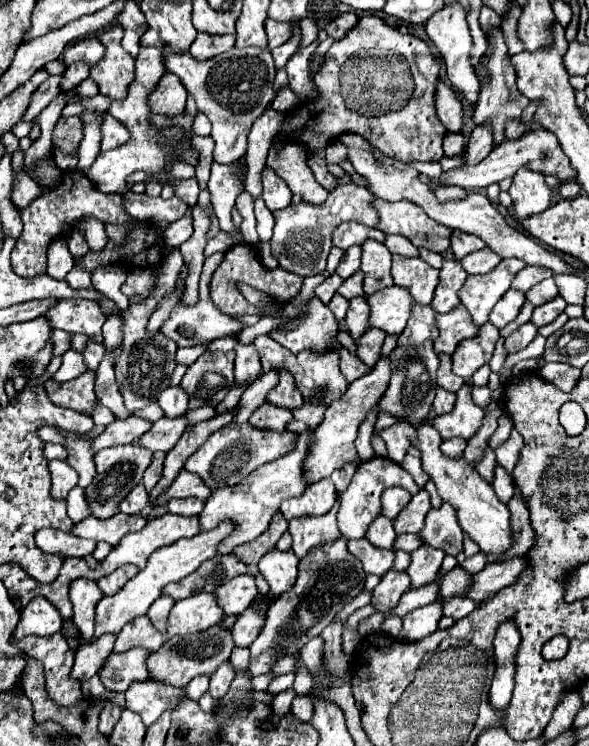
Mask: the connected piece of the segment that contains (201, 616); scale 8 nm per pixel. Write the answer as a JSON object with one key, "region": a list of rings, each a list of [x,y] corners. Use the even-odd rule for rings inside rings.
{"region":[[[201,592],[199,596],[189,596],[179,602],[175,602],[171,616],[169,616],[169,626],[167,626],[167,636],[185,636],[193,632],[207,630],[223,620],[225,612],[217,604],[215,594],[205,594]]]}

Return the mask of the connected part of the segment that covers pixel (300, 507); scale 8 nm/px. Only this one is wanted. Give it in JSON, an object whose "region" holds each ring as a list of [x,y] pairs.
{"region":[[[325,478],[315,484],[309,484],[307,490],[303,492],[303,496],[285,500],[281,504],[281,514],[287,520],[299,518],[299,516],[321,516],[333,508],[335,498],[337,498],[335,486],[329,478]]]}

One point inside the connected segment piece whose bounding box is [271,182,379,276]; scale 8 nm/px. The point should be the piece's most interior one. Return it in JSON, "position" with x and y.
{"position":[301,240]}

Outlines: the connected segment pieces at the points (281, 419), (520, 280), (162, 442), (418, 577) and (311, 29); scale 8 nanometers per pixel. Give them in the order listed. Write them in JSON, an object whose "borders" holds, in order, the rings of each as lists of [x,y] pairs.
{"borders":[[[[265,402],[261,404],[253,416],[249,418],[249,422],[259,428],[259,430],[267,430],[267,432],[283,432],[287,428],[287,424],[291,422],[293,414],[283,410],[283,408],[275,408],[273,404]]],[[[525,266],[513,280],[511,288],[519,290],[519,292],[529,292],[535,284],[539,284],[541,280],[553,276],[553,272],[549,268],[541,268],[541,266]]],[[[183,416],[179,420],[157,420],[151,424],[151,428],[139,436],[139,446],[147,448],[147,450],[161,450],[161,452],[169,452],[177,440],[181,438],[181,434],[185,432],[187,424],[183,424]]],[[[417,548],[411,554],[411,566],[407,568],[407,572],[411,576],[411,588],[433,582],[439,576],[443,558],[445,558],[443,550],[421,550],[421,548]]],[[[303,18],[299,24],[301,24],[301,34],[303,34],[301,46],[307,46],[317,38],[317,24],[311,18]]]]}

